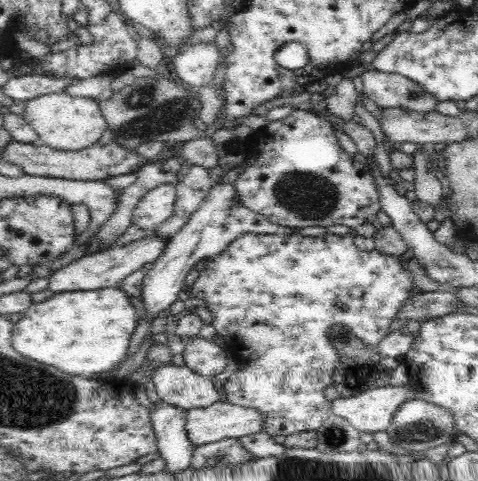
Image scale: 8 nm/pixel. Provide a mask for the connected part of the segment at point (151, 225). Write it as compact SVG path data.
M162 184L150 190L132 210L132 224L148 233L156 231L173 214L177 200L174 184Z

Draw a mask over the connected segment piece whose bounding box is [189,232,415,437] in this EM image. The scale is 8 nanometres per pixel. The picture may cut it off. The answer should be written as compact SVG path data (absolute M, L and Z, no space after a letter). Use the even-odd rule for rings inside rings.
M248 232L236 240L232 240L228 244L228 248L224 252L220 252L218 256L212 256L200 267L200 276L195 280L194 285L189 291L196 299L205 301L205 306L212 312L214 318L211 325L216 329L218 337L222 338L226 344L226 348L234 354L238 368L231 374L222 389L226 392L226 402L241 407L256 409L265 416L264 431L268 435L276 436L283 434L290 436L298 432L316 431L331 415L330 403L326 400L324 390L327 386L332 385L332 376L334 376L334 368L340 364L340 355L336 352L332 341L330 340L330 331L333 324L344 325L351 334L353 334L360 342L363 342L368 348L377 346L379 342L388 334L390 323L396 318L396 314L400 312L400 306L404 306L406 299L411 299L414 286L412 272L408 265L401 263L399 257L392 255L384 255L374 249L372 252L360 250L354 244L354 237L349 235L336 235L332 233L324 233L318 237L302 236L300 233L287 234L256 234ZM351 288L361 288L362 298L352 298L348 292Z

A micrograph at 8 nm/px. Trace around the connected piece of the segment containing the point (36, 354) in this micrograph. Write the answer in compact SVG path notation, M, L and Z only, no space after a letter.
M115 287L88 291L68 291L54 294L39 303L32 303L22 313L22 318L14 324L10 338L12 348L20 355L37 363L56 366L56 369L68 375L90 377L96 372L111 371L128 352L130 336L134 334L138 324L138 313L130 303L125 292Z

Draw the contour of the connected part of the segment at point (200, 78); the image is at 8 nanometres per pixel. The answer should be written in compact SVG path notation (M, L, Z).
M215 41L200 42L188 44L185 50L178 52L168 67L184 85L199 89L212 82L220 62L222 54Z

